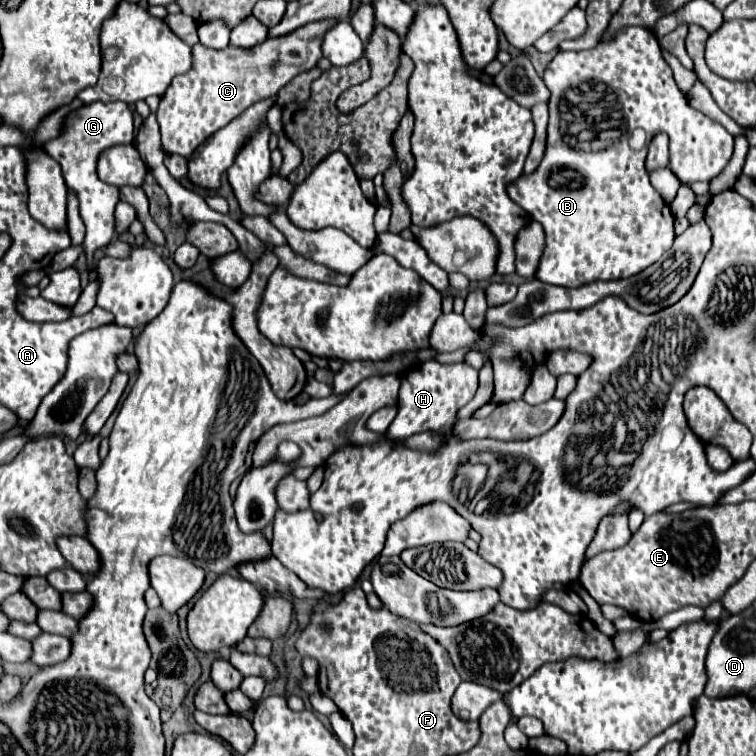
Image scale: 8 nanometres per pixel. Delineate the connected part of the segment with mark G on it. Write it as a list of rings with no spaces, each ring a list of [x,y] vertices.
[[[114,101],[114,103],[88,103],[80,109],[74,109],[68,113],[68,117],[62,123],[62,133],[50,141],[44,143],[46,153],[56,159],[62,167],[62,175],[66,185],[76,193],[80,203],[80,215],[86,223],[86,239],[84,239],[84,253],[92,257],[92,253],[108,245],[116,231],[116,219],[114,219],[114,207],[118,203],[118,187],[106,185],[98,177],[98,159],[104,149],[132,143],[134,139],[134,125],[132,125],[132,113],[126,103]]]

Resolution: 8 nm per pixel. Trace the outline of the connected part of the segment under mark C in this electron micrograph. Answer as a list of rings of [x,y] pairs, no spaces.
[[[340,19],[310,21],[292,33],[270,37],[264,43],[254,45],[250,49],[234,45],[228,45],[224,49],[212,49],[202,43],[196,43],[192,47],[194,55],[192,71],[188,71],[186,75],[178,75],[178,79],[170,83],[156,111],[164,151],[168,155],[176,153],[182,155],[184,159],[190,159],[194,149],[204,139],[208,139],[214,131],[230,123],[252,103],[276,95],[298,73],[316,67],[316,63],[322,59],[324,35],[336,23],[340,23]]]

